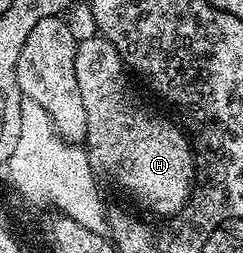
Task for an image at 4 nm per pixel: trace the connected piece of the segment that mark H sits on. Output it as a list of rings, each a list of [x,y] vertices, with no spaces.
[[[100,35],[82,36],[75,51],[75,80],[79,83],[79,95],[83,98],[83,111],[87,111],[87,135],[83,145],[93,164],[94,174],[114,181],[133,201],[138,201],[145,209],[158,214],[158,218],[172,217],[185,206],[187,185],[185,177],[195,173],[195,149],[186,130],[176,120],[168,121],[161,113],[152,113],[145,105],[137,102],[135,94],[129,90],[129,77],[125,60],[115,51],[107,38]]]

